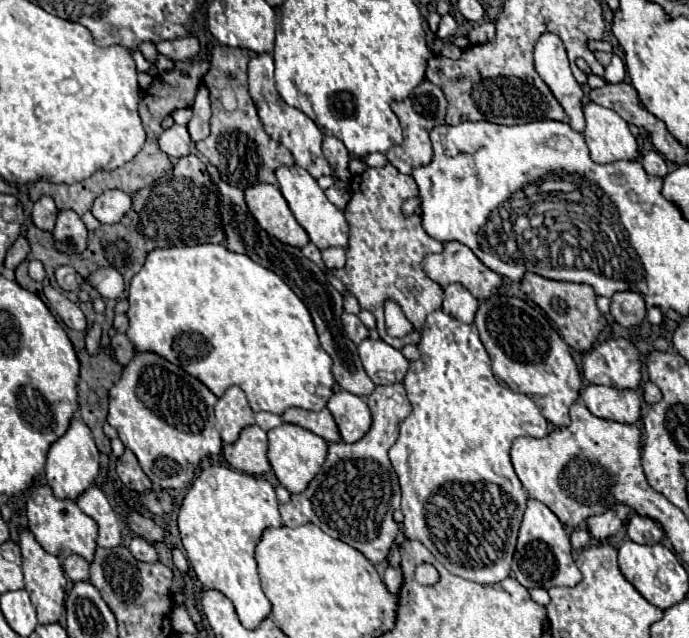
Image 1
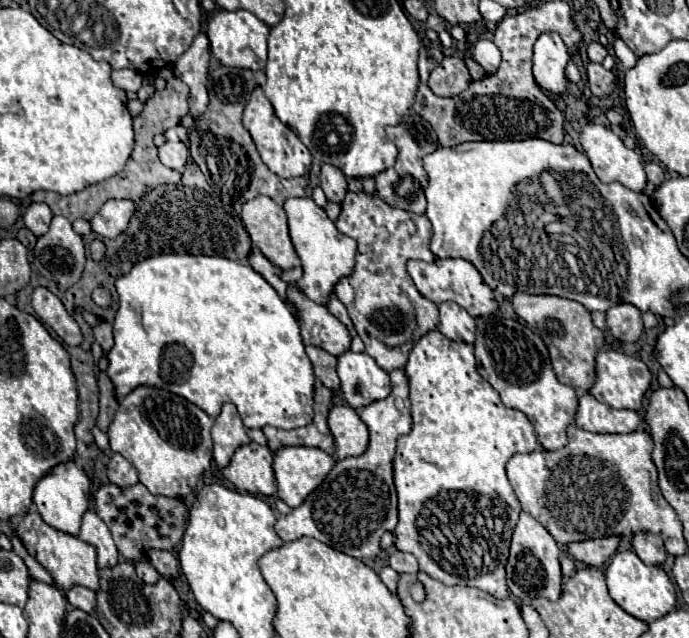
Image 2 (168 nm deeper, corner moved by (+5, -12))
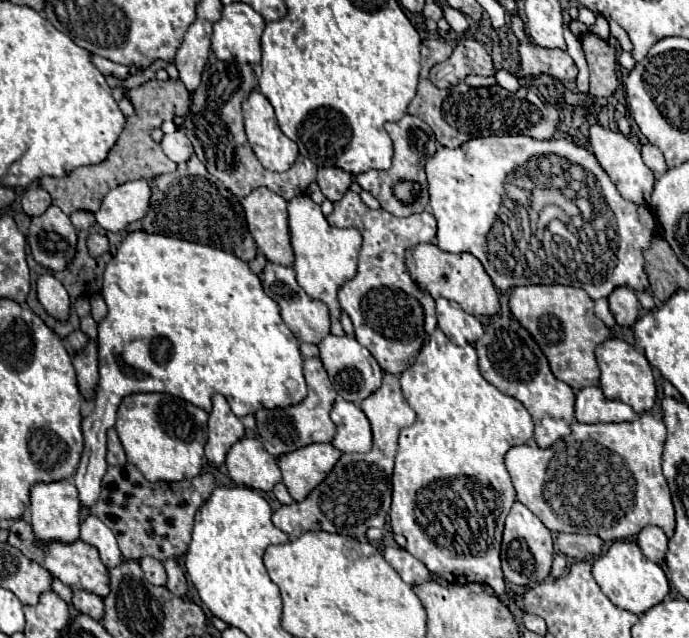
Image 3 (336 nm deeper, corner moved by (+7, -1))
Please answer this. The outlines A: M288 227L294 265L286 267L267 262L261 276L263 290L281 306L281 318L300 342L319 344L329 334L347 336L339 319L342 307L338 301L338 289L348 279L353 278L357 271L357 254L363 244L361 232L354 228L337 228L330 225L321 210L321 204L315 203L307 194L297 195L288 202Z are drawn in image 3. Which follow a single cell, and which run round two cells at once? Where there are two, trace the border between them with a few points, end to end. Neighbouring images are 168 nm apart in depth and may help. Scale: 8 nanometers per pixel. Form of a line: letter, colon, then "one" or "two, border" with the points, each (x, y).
A: two, border (291, 268), (294, 270), (296, 282), (310, 296), (322, 300), (328, 306), (331, 333)

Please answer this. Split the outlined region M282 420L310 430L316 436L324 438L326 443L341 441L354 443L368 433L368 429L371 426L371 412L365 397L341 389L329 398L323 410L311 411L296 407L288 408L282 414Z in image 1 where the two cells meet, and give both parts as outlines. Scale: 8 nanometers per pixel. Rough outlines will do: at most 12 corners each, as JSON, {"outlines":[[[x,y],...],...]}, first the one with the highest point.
{"outlines":[[[341,389],[326,408],[341,441],[368,433],[371,412],[365,397]],[[288,408],[282,420],[310,430],[326,443],[341,442],[336,421],[319,411]]]}

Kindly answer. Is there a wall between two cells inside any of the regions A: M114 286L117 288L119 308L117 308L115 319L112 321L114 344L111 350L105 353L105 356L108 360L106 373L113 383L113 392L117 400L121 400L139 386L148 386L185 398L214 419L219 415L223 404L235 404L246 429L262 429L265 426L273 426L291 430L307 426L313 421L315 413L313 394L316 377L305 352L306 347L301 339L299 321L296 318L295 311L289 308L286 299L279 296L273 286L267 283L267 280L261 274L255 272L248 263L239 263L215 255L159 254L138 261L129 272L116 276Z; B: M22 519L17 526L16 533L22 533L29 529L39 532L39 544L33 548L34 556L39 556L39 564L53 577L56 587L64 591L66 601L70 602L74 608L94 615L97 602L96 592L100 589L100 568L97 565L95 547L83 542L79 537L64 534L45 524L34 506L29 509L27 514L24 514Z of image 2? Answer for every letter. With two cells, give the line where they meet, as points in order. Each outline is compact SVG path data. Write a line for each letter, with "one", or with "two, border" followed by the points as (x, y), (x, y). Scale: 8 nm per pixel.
A: one
B: two, border (64, 592), (75, 585), (83, 585), (95, 592)

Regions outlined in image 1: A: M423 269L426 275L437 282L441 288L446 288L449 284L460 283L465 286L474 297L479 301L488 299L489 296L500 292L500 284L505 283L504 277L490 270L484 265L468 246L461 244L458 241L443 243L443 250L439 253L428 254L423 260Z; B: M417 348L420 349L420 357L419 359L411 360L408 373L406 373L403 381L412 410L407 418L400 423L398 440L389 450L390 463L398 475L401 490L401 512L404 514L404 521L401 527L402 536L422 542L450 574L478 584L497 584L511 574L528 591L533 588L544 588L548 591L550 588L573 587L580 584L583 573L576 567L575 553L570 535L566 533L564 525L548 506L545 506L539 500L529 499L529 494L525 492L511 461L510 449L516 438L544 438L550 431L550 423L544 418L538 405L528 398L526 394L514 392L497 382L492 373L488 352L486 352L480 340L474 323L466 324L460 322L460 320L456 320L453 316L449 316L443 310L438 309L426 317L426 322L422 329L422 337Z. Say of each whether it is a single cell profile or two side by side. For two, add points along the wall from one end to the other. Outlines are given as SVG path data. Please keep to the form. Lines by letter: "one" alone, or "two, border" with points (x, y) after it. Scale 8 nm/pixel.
A: one
B: two, border (528, 498), (519, 523), (516, 544), (510, 563), (510, 571), (512, 573)

